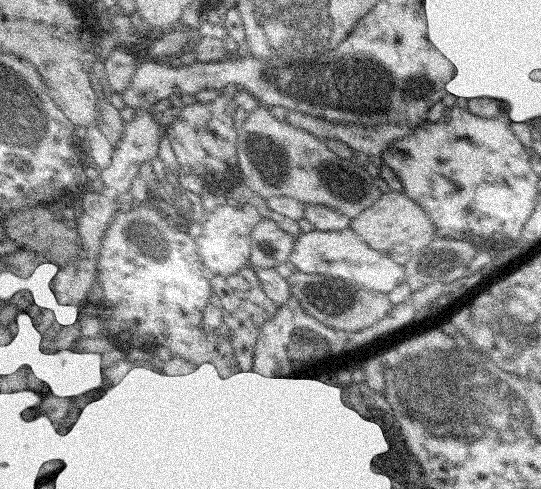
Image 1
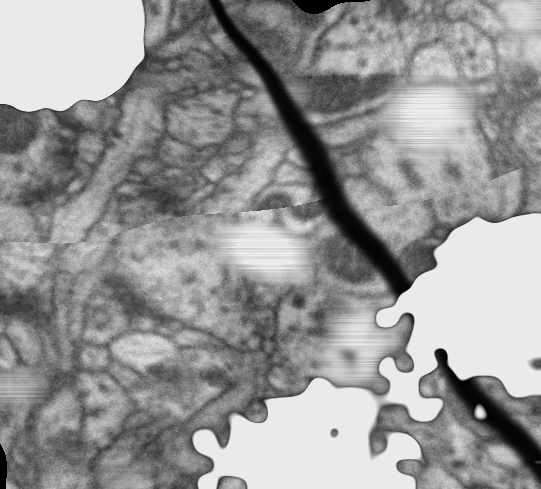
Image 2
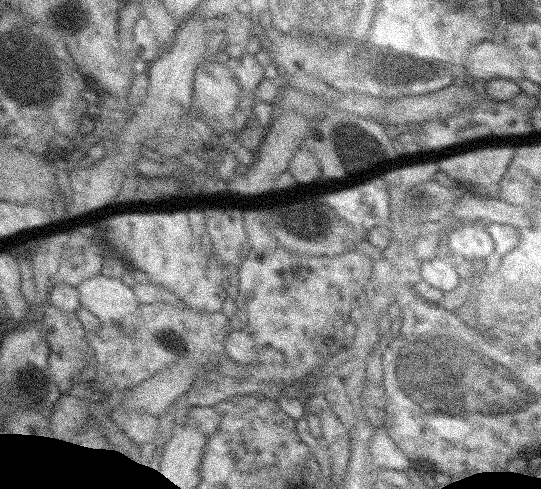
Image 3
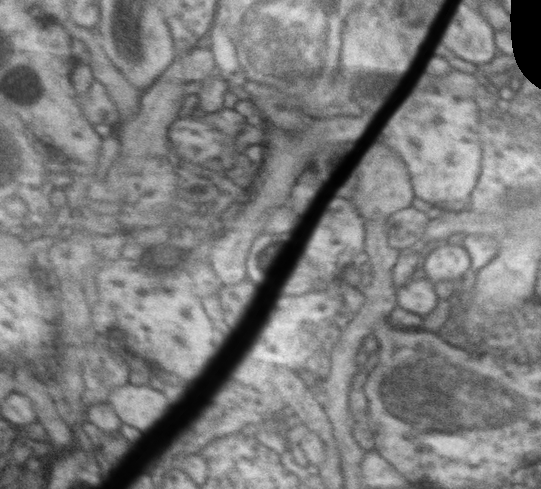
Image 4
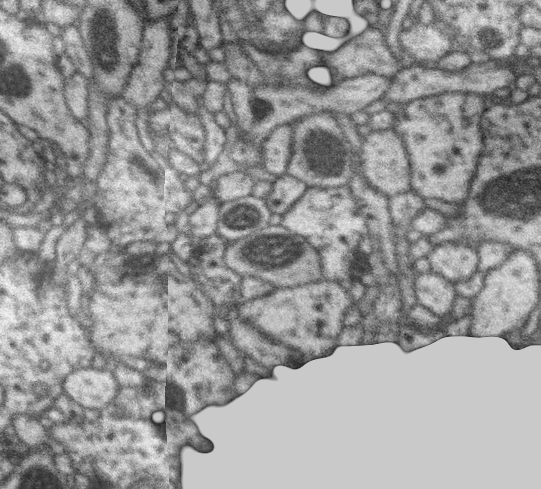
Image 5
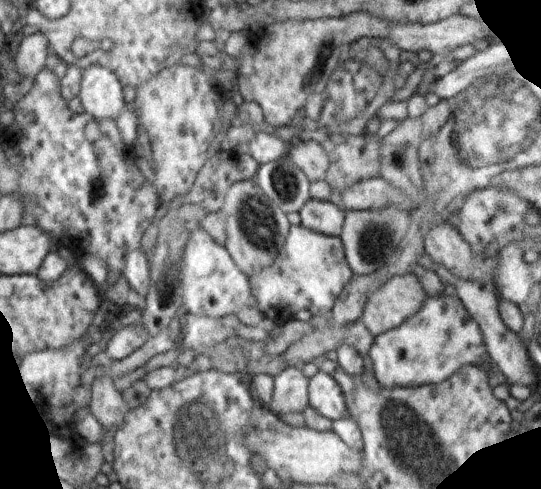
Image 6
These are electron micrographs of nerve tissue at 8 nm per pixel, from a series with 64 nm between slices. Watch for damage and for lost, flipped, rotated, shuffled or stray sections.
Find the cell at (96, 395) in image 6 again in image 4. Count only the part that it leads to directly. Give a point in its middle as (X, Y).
(377, 474)

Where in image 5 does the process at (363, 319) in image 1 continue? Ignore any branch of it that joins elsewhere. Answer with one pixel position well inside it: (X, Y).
(274, 254)

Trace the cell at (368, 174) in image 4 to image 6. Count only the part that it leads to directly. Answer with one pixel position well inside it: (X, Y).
(401, 298)

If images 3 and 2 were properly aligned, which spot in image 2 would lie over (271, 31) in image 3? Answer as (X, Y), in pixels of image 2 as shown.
(242, 63)

